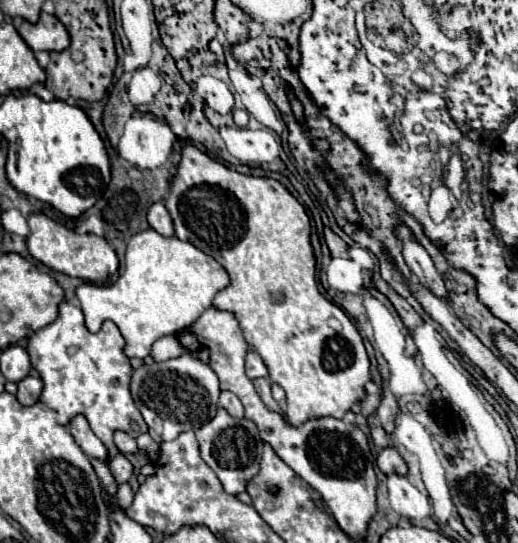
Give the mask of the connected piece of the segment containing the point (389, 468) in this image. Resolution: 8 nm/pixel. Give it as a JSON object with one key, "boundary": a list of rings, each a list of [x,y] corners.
{"boundary":[[[386,448],[378,454],[378,466],[384,474],[398,474],[398,476],[408,474],[408,466],[406,466],[404,458],[394,448]]]}

